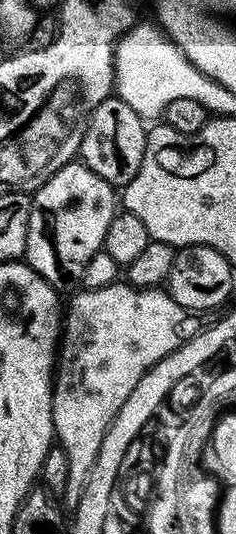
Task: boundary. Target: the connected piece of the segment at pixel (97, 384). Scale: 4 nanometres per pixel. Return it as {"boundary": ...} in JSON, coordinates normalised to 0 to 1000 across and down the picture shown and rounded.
{"boundary":[[[500,526],[436,541],[343,541],[326,549],[267,582],[220,747],[229,816],[288,860],[284,914],[314,923],[356,914],[449,803],[538,751],[542,738],[695,665],[716,665],[758,646],[750,612],[805,612],[797,618],[818,624],[860,612],[835,599],[847,596],[746,567],[699,541],[602,541],[559,528]]]}

